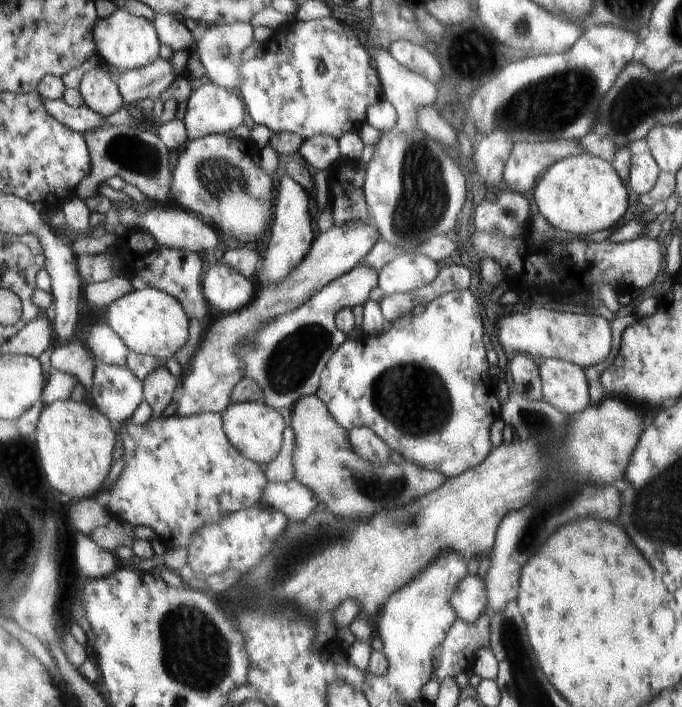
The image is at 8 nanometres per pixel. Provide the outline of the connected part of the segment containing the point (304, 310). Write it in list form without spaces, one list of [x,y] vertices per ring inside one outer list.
[[[364,264],[356,266],[328,283],[295,311],[268,323],[250,343],[237,349],[246,376],[260,386],[267,405],[284,410],[294,406],[296,400],[314,395],[319,390],[324,366],[348,339],[335,324],[338,312],[345,307],[362,307],[369,299],[370,290],[377,285],[378,273],[374,269]]]

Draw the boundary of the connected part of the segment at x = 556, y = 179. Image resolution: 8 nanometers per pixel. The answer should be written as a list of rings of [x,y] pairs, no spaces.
[[[586,152],[555,162],[534,187],[534,200],[540,214],[558,230],[583,238],[599,237],[600,230],[612,231],[628,208],[628,190],[613,164]]]

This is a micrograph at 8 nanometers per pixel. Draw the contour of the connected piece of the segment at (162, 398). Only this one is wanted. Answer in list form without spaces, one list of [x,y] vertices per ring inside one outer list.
[[[164,365],[156,367],[145,380],[145,400],[155,410],[155,418],[160,417],[166,406],[172,402],[174,391],[178,388],[178,380]]]

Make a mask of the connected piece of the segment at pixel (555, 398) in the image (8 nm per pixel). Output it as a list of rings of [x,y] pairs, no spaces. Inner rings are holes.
[[[545,359],[539,366],[543,399],[572,417],[590,404],[587,376],[580,365],[560,359]]]

